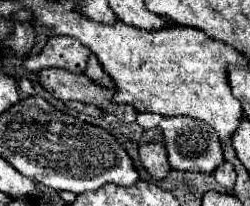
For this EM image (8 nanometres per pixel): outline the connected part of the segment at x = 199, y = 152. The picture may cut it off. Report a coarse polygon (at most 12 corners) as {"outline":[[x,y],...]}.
{"outline":[[164,117],[172,169],[214,173],[218,135],[192,117]]}

